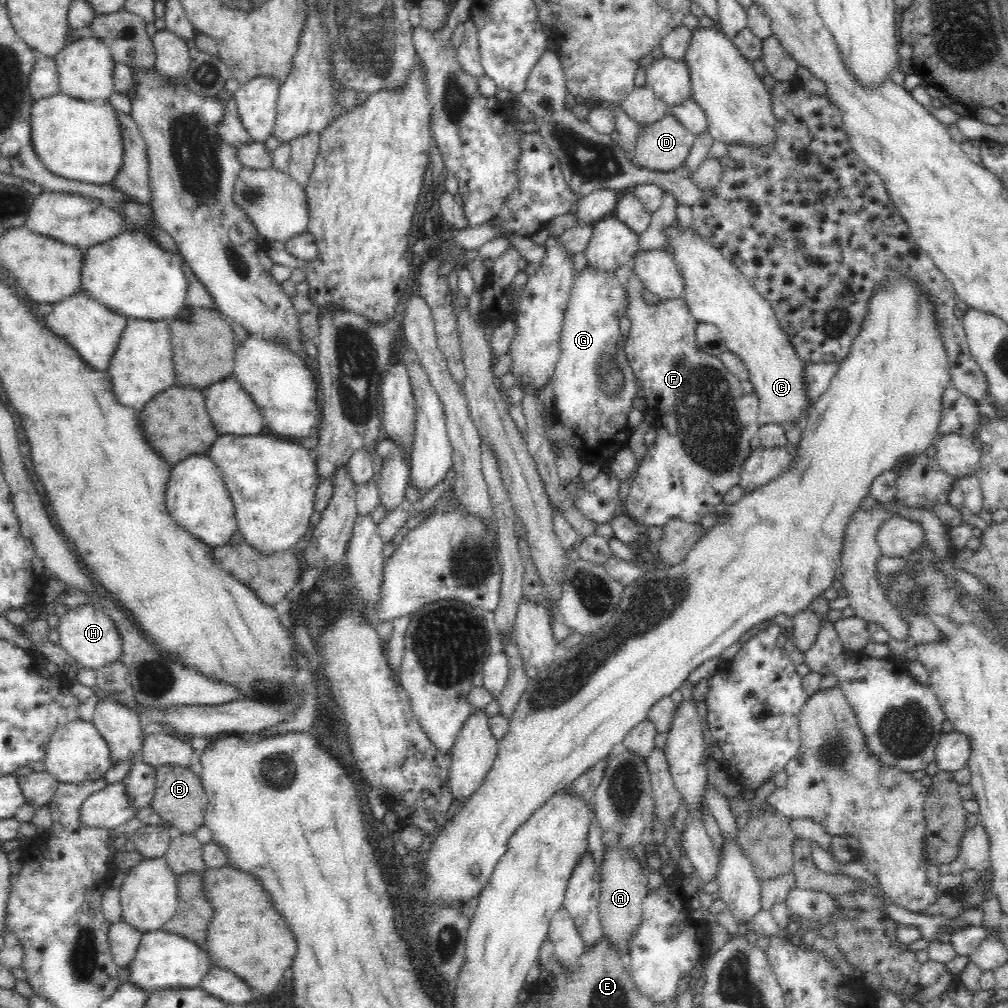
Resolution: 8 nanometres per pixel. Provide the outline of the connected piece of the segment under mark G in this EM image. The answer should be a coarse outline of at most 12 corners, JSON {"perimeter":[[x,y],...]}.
{"perimeter":[[616,273],[574,277],[551,446],[610,461],[636,397]]}

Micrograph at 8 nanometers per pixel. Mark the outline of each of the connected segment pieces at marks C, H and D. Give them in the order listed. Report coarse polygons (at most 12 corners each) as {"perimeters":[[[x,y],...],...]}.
{"perimeters":[[[666,227],[700,323],[748,371],[758,422],[809,414],[771,304],[695,231]],[[102,608],[68,610],[59,646],[79,667],[121,660],[120,631]],[[668,112],[641,125],[632,161],[678,171],[695,138]]]}

